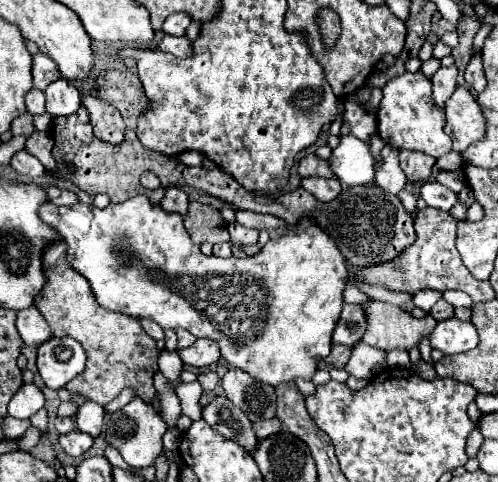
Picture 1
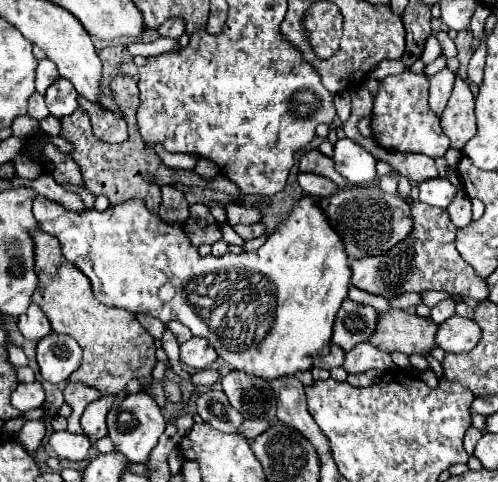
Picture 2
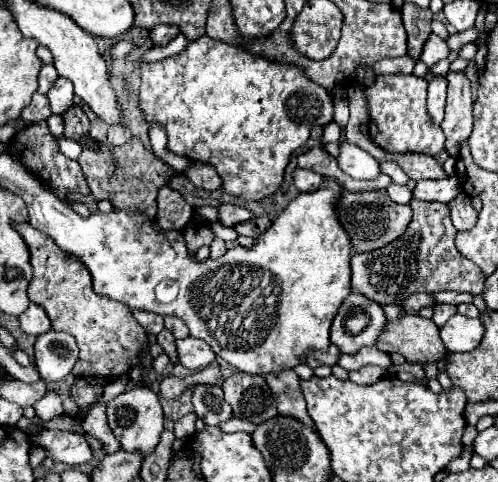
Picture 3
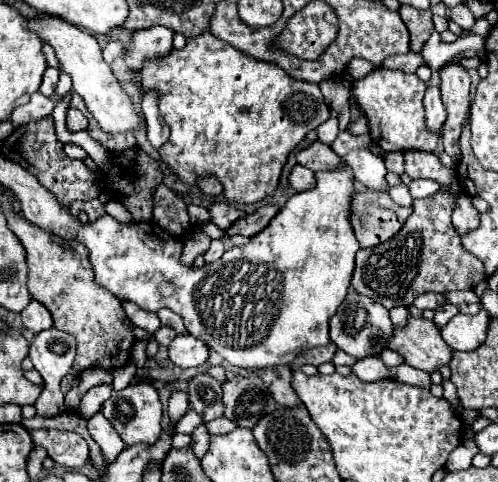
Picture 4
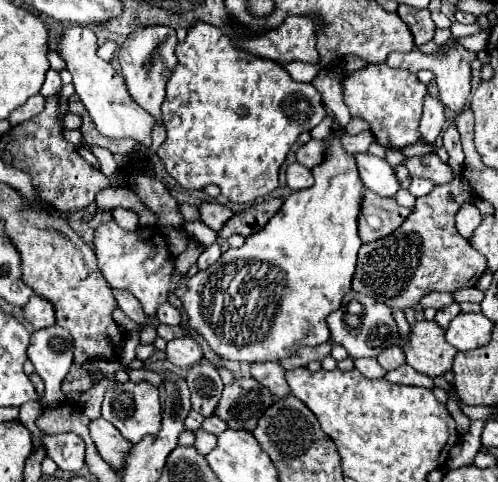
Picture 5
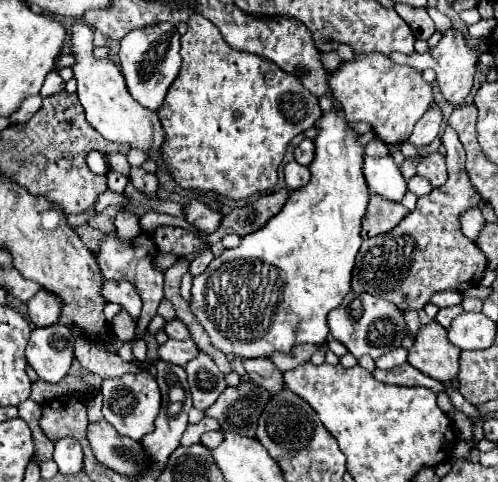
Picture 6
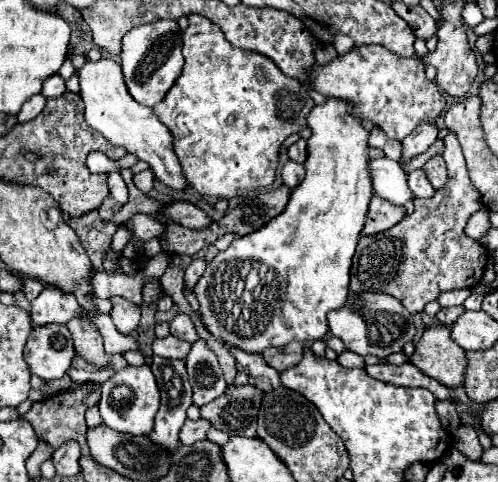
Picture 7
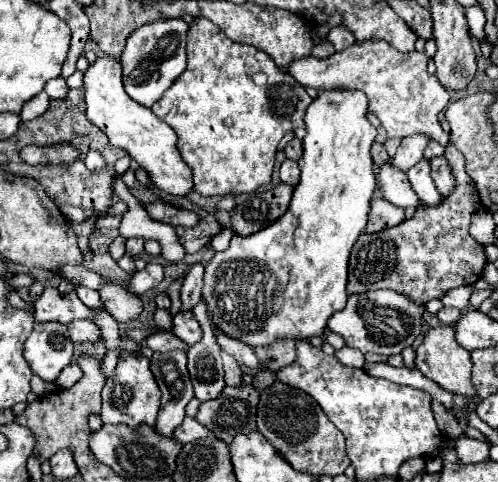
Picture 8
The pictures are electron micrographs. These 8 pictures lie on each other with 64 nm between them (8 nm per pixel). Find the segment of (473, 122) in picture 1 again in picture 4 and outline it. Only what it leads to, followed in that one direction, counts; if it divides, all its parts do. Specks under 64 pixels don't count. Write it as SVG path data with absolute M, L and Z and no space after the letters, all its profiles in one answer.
M450 64L440 70L440 90L442 100L448 112L448 118L442 128L444 152L450 154L456 162L460 160L458 140L464 124L470 120L470 76L458 64Z

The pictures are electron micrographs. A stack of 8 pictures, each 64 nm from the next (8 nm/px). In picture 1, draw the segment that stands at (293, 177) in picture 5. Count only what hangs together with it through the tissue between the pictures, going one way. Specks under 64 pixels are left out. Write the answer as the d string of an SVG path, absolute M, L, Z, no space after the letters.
M308 178L308 180L302 180L302 188L308 190L320 202L332 202L342 192L342 186L336 178L332 178L332 180Z

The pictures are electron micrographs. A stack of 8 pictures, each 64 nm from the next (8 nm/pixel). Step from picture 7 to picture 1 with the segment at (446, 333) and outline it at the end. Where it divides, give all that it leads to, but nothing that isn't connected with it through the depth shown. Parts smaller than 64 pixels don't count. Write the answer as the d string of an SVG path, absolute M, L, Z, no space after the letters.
M368 300L362 306L368 322L362 342L386 352L410 351L422 336L428 336L436 326L436 320L430 314L426 314L422 320L416 320L394 304Z

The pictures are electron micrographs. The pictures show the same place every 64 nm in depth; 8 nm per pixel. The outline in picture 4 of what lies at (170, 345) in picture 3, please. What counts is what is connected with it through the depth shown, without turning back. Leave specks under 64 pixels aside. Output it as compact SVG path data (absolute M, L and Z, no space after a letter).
M162 326L156 334L154 334L154 338L156 338L156 342L160 344L160 346L170 346L170 342L176 338L176 332L172 330L172 328L168 328L168 326Z

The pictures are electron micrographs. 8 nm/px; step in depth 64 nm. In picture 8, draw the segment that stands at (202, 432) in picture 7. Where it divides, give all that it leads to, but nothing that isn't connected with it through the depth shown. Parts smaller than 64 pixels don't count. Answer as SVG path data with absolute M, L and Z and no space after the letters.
M186 416L186 418L184 418L184 424L182 424L180 428L176 428L174 436L176 436L176 440L180 440L182 444L186 444L186 442L196 442L196 440L202 440L202 438L208 436L208 428L202 426L196 418L188 418L188 416Z

